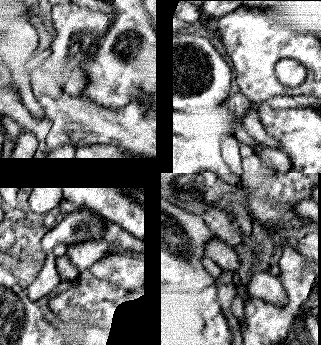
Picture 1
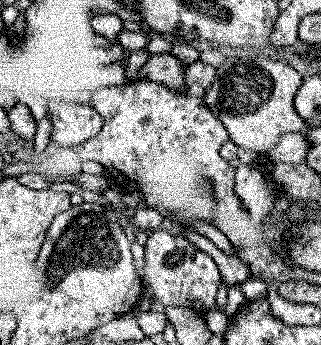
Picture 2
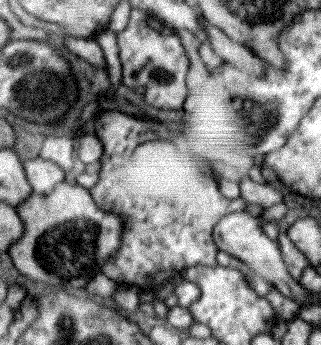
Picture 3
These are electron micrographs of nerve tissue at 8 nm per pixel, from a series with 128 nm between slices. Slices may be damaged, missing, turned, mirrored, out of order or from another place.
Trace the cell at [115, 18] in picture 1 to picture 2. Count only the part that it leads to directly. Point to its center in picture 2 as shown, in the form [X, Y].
[84, 275]

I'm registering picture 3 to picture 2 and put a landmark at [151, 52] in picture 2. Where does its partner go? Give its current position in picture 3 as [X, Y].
[149, 293]

